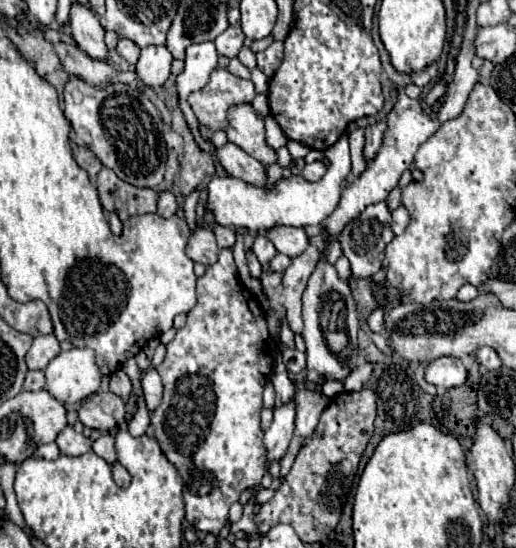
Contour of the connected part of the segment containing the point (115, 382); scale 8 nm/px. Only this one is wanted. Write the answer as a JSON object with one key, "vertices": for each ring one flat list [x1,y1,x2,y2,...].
{"vertices":[[120,369,114,375,110,375,110,391,116,393,118,397,122,397,124,401,128,401,130,393,132,393,132,383,128,379,128,375]]}

